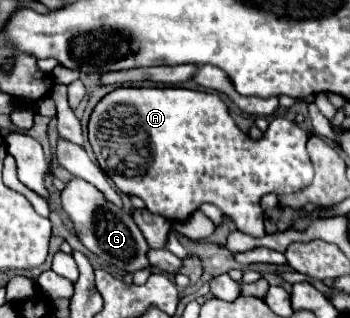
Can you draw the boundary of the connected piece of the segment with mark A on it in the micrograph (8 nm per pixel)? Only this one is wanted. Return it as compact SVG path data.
M116 88L114 92L110 92L108 96L104 96L98 106L94 108L92 116L90 116L90 124L88 124L88 136L90 136L90 144L94 148L94 154L98 158L100 168L114 180L116 188L128 196L138 196L146 202L146 208L154 214L160 214L168 220L186 220L194 210L198 210L202 204L214 204L218 206L234 224L240 232L250 234L254 238L262 238L264 232L264 224L262 224L262 208L260 208L260 200L264 194L292 194L298 190L304 190L314 176L314 168L310 162L310 156L306 152L306 142L308 142L308 132L304 128L300 128L296 122L288 120L288 118L274 118L266 130L266 134L258 140L250 138L248 134L244 134L236 122L232 120L232 116L228 114L228 106L222 102L222 98L216 92L198 92L198 90L186 90L186 88Z

